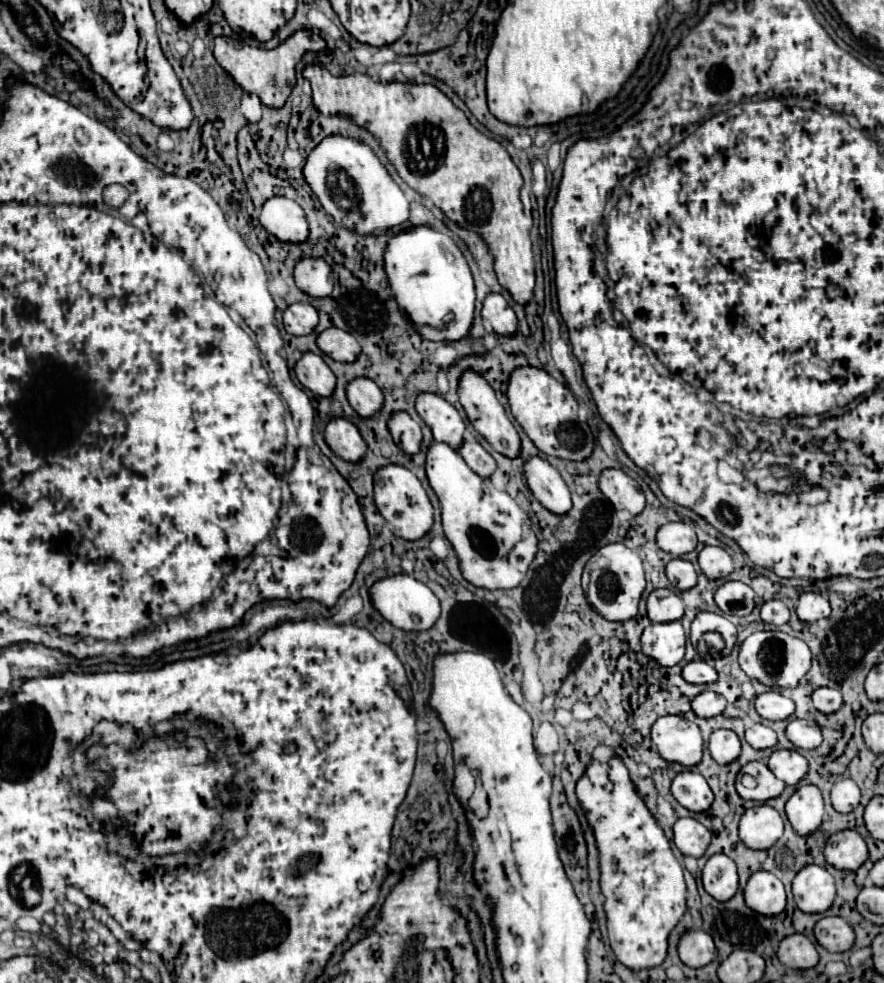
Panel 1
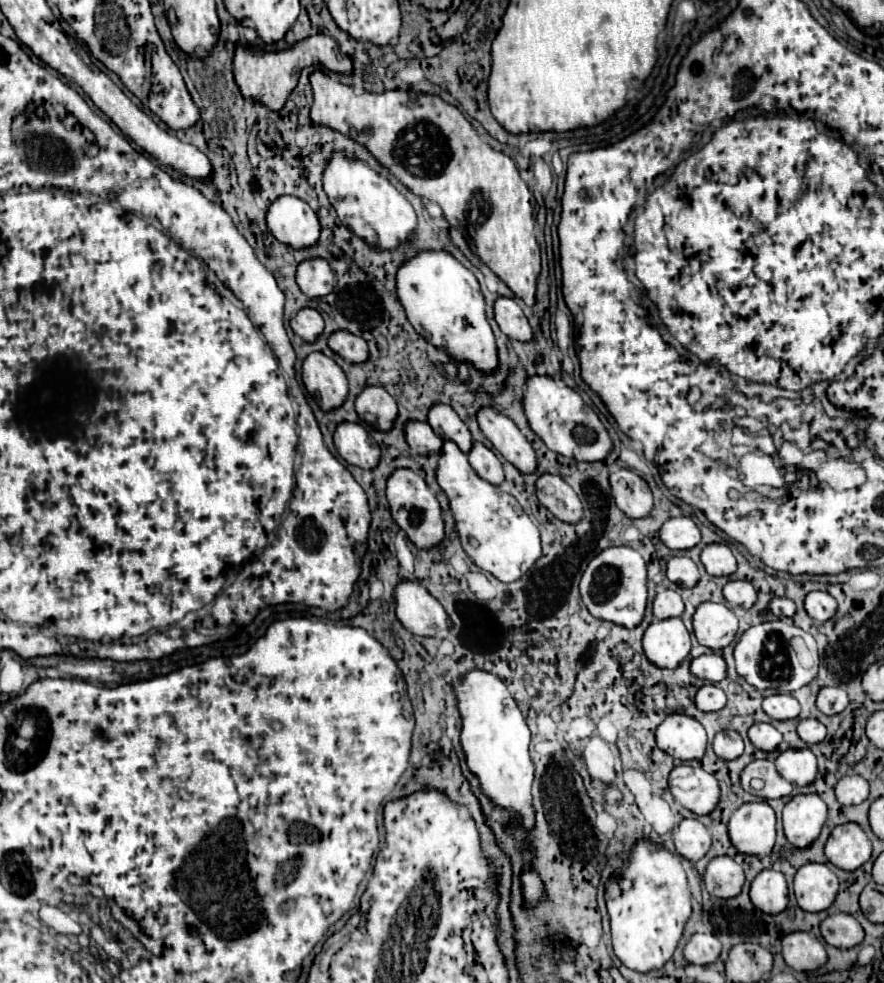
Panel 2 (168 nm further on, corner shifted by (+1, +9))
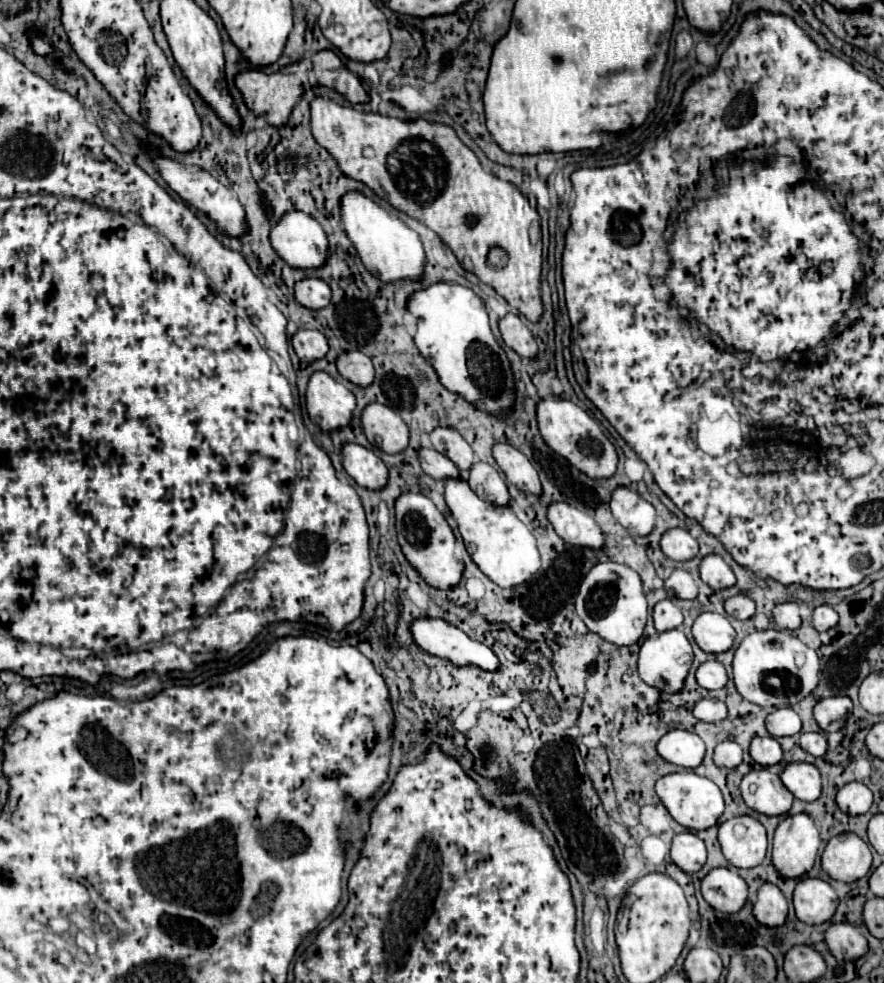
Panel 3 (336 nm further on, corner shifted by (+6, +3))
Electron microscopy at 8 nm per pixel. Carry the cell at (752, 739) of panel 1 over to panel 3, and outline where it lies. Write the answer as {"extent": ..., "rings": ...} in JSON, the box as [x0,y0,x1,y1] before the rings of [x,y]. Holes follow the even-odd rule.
{"extent":[750,737,782,767],"rings":[[[754,737],[750,743],[750,755],[756,763],[768,767],[780,763],[782,747],[774,737]]]}

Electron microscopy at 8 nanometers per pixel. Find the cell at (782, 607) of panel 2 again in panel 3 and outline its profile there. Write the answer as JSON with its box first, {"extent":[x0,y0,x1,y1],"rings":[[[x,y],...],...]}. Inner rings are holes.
{"extent":[774,603,800,629],"rings":[[[782,603],[776,605],[774,611],[774,623],[778,629],[798,629],[800,625],[800,611],[798,611],[798,603]]]}

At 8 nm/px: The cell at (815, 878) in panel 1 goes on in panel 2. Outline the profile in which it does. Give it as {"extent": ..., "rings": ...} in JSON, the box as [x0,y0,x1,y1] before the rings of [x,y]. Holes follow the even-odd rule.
{"extent":[793,863,839,913],"rings":[[[809,863],[797,871],[793,889],[799,907],[815,913],[833,905],[839,891],[839,881],[827,865]]]}

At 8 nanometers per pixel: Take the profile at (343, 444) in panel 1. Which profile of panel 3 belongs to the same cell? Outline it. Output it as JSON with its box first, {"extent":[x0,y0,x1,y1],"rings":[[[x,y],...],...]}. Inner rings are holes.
{"extent":[342,443,388,489],"rings":[[[358,443],[342,445],[342,465],[346,473],[366,489],[382,489],[386,485],[388,469],[384,461],[368,447]]]}

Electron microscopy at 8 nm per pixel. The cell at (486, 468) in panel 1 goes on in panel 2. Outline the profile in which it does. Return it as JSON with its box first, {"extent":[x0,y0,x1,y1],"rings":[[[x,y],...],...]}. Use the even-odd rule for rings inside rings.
{"extent":[469,443,505,485],"rings":[[[475,443],[473,449],[469,451],[469,463],[471,467],[475,469],[475,473],[491,483],[491,485],[501,485],[505,481],[505,475],[503,475],[503,465],[501,461],[497,459],[497,455],[487,449],[483,443]]]}

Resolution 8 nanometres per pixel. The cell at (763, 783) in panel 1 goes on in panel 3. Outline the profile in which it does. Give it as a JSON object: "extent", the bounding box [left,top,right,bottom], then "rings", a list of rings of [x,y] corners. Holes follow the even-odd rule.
{"extent":[740,769,794,815],"rings":[[[752,769],[740,783],[746,805],[764,815],[782,815],[792,807],[794,795],[782,785],[780,777],[768,769]]]}

